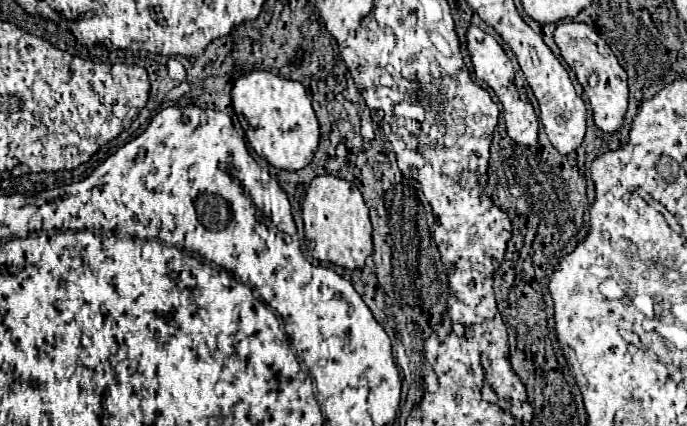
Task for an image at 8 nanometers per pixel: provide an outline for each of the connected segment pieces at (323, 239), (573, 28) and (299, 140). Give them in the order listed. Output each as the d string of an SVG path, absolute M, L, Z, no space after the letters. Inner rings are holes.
M334 175L316 177L306 189L302 215L306 247L314 259L328 261L346 269L356 269L364 265L368 255L372 255L372 225L368 207L354 183L348 183Z
M574 21L558 25L554 31L554 41L560 47L564 61L574 69L580 85L584 87L584 93L590 99L596 127L604 133L610 133L610 135L618 133L618 129L622 127L626 109L628 109L628 83L626 83L626 73L620 67L612 49L606 45L606 41L592 27L588 27L586 23L574 23ZM592 73L598 75L598 83L594 87L588 85L588 77Z
M252 71L234 83L232 105L250 147L272 167L298 171L314 159L320 141L320 123L300 81L288 81L268 71Z

